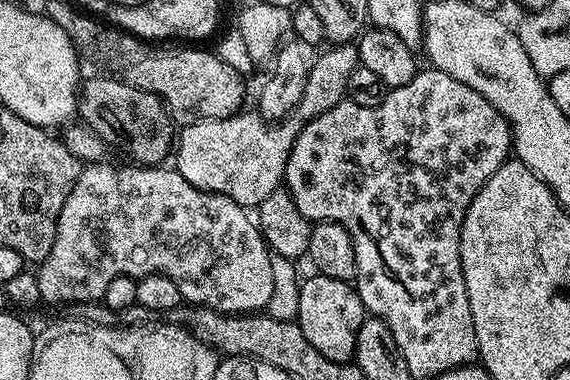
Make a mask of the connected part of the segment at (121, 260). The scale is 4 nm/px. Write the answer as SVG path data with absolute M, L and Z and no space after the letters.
M110 160L92 162L83 165L78 171L78 179L68 194L68 200L64 202L64 208L60 210L58 224L56 226L56 240L52 240L52 248L43 262L37 267L38 283L40 284L40 296L42 302L82 302L81 304L94 304L102 299L104 292L108 292L108 284L116 280L118 274L123 274L135 280L146 274L163 274L168 276L180 288L183 299L194 306L206 306L209 310L219 310L222 314L245 314L258 312L270 303L270 297L274 291L272 280L272 264L274 258L266 241L262 238L262 231L258 229L255 219L250 218L243 207L238 206L232 199L223 194L214 194L210 190L196 188L180 176L176 168L169 168L162 164L129 164L130 166L113 166Z

